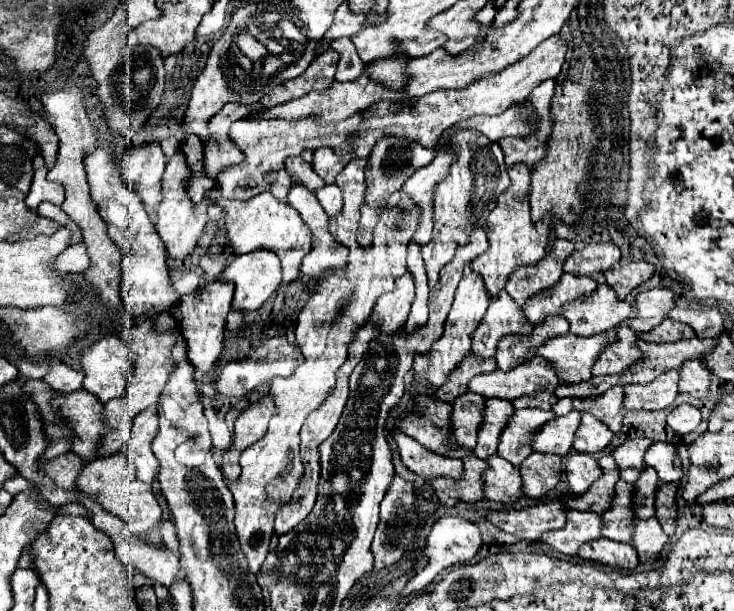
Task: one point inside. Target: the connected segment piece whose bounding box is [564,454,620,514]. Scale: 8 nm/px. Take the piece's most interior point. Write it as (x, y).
(597, 499)

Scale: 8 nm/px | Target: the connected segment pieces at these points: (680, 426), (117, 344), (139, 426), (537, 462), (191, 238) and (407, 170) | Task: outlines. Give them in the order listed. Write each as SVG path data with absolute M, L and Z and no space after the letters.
M682 404L682 406L674 408L674 410L668 414L668 418L666 418L668 426L670 426L678 436L690 434L690 432L700 424L700 420L702 420L700 410L694 408L694 406L690 406L690 404Z
M116 332L102 337L82 354L84 390L102 404L120 398L134 368L128 346Z
M158 404L154 408L146 408L146 412L138 414L132 422L132 438L124 444L122 454L128 462L136 466L138 480L152 482L158 474L158 460L152 452L152 440L158 432Z
M532 452L518 466L518 470L522 474L522 490L526 492L526 496L536 498L536 500L542 500L560 482L562 458L556 456L556 454Z
M176 154L172 160L168 160L166 164L166 170L162 174L162 204L158 206L158 212L156 212L156 232L160 234L162 242L166 244L168 248L168 256L172 260L182 260L186 256L190 256L196 248L196 242L200 240L202 232L204 232L204 226L206 226L206 202L202 204L192 204L190 202L190 196L184 188L186 180L190 176L190 170L186 168L186 162L184 162L184 156L182 154Z
M382 138L382 140L378 140L378 144L374 146L374 150L370 154L368 168L366 168L366 184L368 184L366 202L386 198L392 192L400 190L402 184L406 182L406 178L410 178L418 168L430 164L432 158L434 158L432 150L426 150L426 148L422 148L416 142L410 142L406 138Z

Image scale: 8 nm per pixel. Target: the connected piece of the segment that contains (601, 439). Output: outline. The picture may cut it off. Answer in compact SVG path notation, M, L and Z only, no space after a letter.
M582 412L580 428L574 438L574 450L584 452L584 454L596 454L602 452L614 438L614 432L606 428L598 418L590 416L588 412Z

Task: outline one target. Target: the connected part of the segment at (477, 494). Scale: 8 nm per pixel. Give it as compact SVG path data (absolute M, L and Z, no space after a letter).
M478 456L464 458L464 478L450 480L450 478L436 478L432 480L432 488L444 506L456 506L460 502L476 504L484 498L482 492L482 472L486 472L486 460Z

